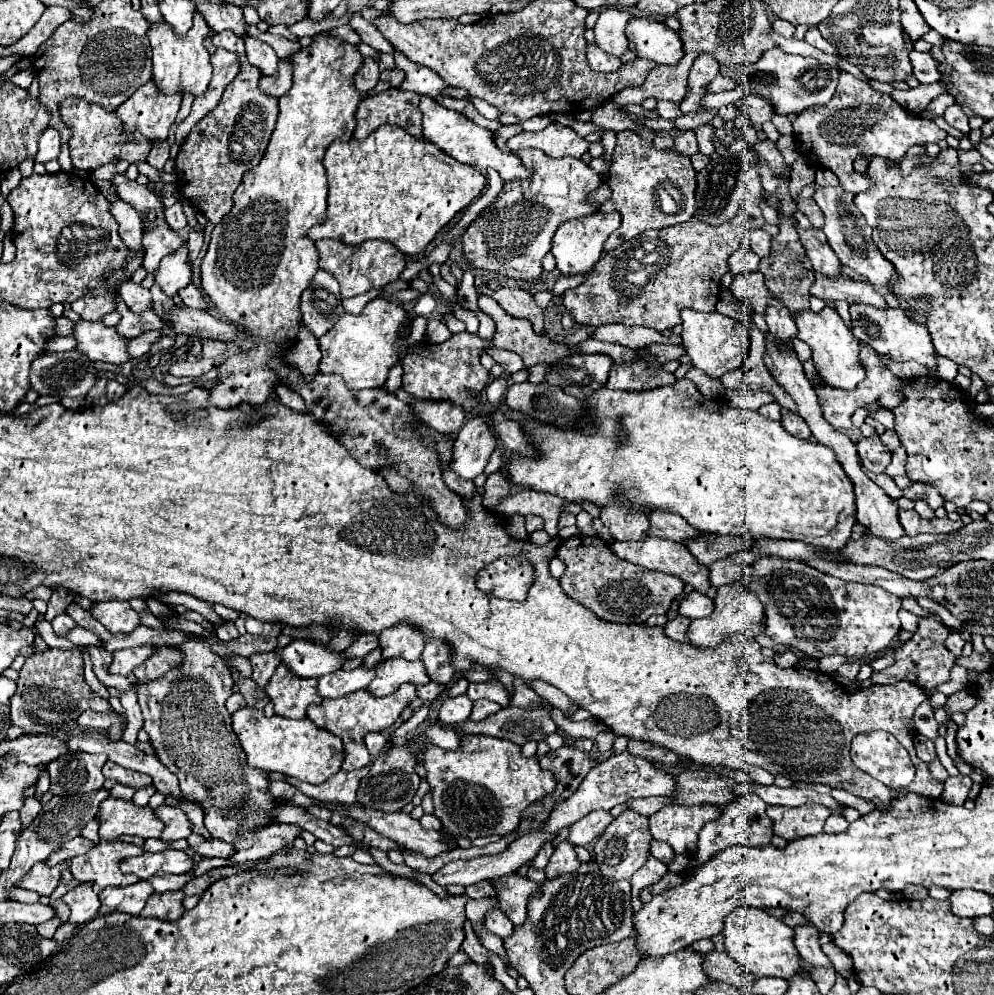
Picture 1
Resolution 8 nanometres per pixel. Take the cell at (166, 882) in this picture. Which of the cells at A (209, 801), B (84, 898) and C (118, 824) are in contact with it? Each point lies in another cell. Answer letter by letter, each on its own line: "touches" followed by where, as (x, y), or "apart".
A: apart
B: apart
C: apart

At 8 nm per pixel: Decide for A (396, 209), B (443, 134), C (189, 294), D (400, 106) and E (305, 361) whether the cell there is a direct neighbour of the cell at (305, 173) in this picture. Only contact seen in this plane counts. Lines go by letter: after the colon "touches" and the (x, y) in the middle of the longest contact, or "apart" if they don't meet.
A: touches (328, 185)
B: apart
C: touches (204, 295)
D: touches (355, 118)
E: touches (294, 341)

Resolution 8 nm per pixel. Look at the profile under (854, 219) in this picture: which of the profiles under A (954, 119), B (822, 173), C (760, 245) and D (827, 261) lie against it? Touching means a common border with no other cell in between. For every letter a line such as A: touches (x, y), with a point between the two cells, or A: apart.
A: apart
B: touches (827, 185)
C: apart
D: touches (830, 247)

